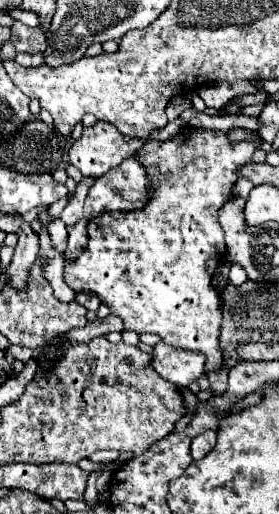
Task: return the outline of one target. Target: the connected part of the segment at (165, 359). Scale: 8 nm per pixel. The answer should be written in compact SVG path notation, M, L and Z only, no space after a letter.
M158 342L152 352L152 368L176 386L190 386L204 374L204 356Z

